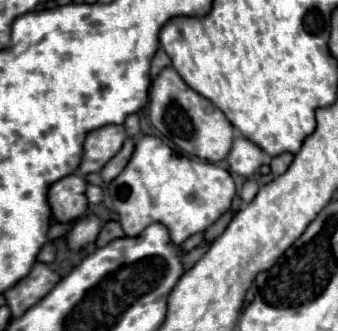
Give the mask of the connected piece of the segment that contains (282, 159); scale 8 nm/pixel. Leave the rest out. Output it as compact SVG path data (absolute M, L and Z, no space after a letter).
M283 152L283 154L275 156L275 158L271 158L271 172L273 172L273 176L283 174L289 168L291 160L293 160L293 154L291 152Z

